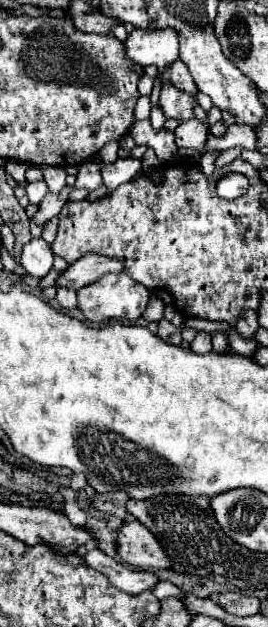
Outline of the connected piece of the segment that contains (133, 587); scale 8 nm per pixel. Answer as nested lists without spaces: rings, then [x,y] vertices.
[[[93,548],[91,552],[87,552],[83,556],[83,562],[87,566],[103,572],[111,580],[113,586],[117,586],[119,590],[123,590],[127,594],[139,594],[139,592],[151,590],[159,582],[153,572],[123,566],[123,564],[115,562],[111,556],[103,554],[99,548]]]

